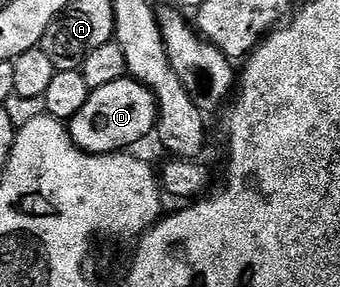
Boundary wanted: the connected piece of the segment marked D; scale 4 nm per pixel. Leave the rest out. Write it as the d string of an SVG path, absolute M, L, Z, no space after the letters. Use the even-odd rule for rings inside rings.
M133 77L113 80L105 88L92 90L89 100L81 107L77 116L69 119L71 138L79 148L90 154L118 154L130 151L131 146L154 135L159 121L159 105L155 94L145 84Z

